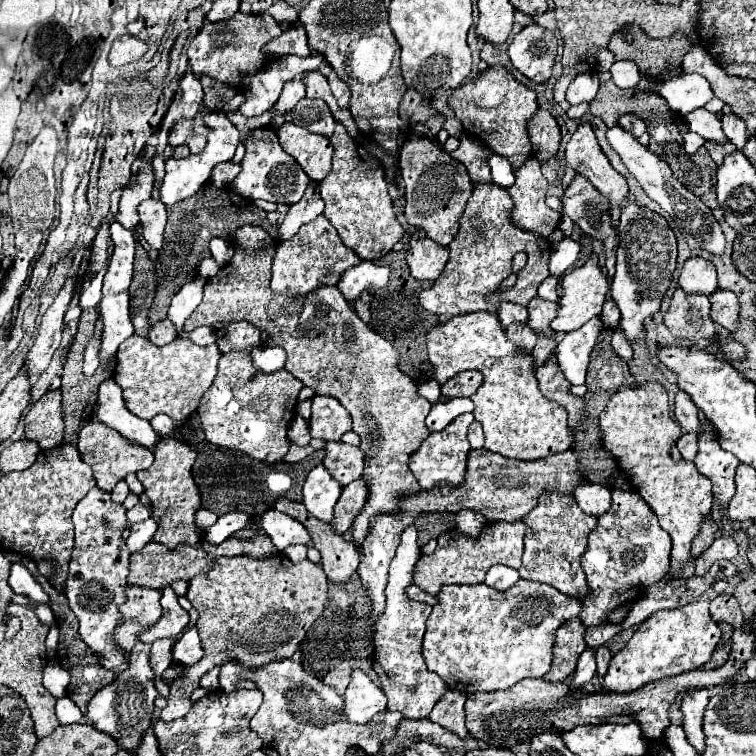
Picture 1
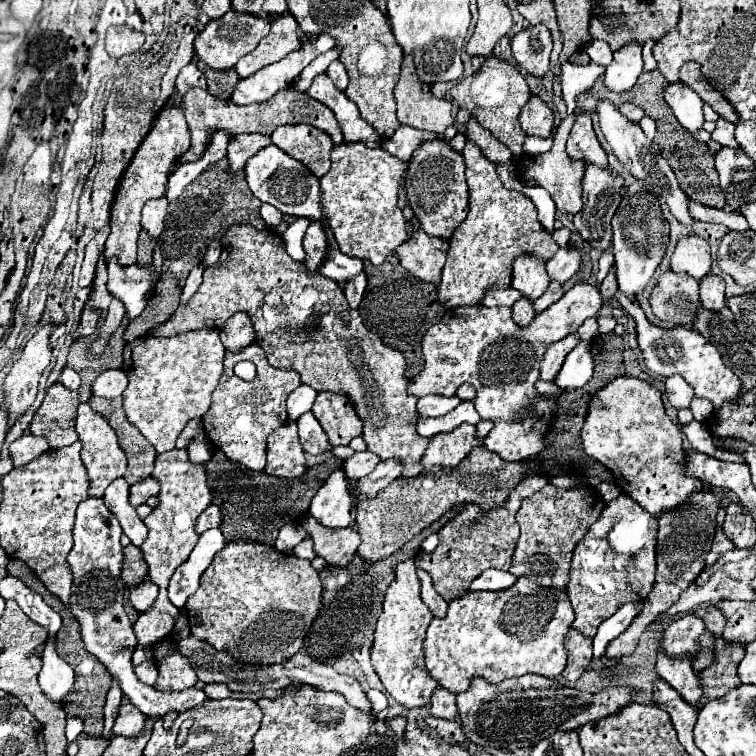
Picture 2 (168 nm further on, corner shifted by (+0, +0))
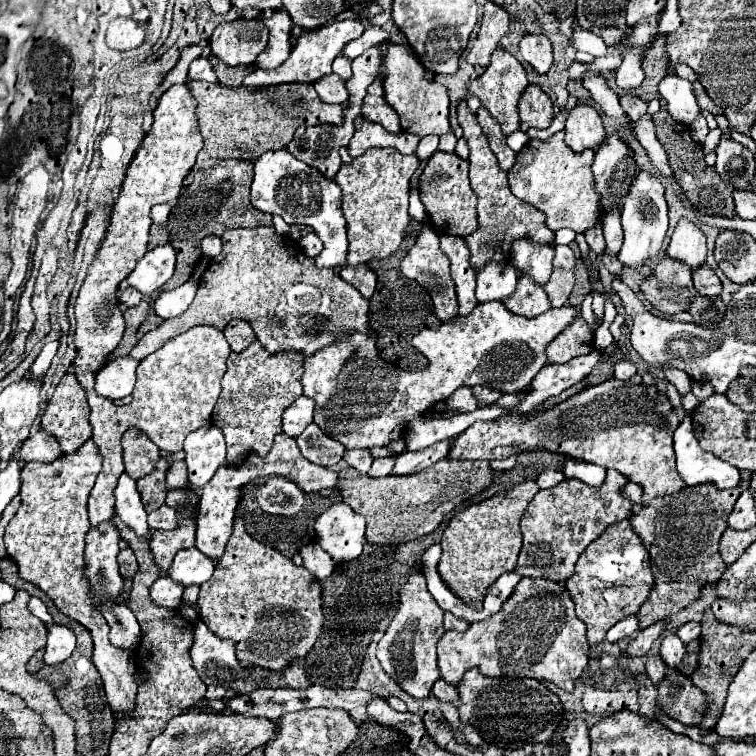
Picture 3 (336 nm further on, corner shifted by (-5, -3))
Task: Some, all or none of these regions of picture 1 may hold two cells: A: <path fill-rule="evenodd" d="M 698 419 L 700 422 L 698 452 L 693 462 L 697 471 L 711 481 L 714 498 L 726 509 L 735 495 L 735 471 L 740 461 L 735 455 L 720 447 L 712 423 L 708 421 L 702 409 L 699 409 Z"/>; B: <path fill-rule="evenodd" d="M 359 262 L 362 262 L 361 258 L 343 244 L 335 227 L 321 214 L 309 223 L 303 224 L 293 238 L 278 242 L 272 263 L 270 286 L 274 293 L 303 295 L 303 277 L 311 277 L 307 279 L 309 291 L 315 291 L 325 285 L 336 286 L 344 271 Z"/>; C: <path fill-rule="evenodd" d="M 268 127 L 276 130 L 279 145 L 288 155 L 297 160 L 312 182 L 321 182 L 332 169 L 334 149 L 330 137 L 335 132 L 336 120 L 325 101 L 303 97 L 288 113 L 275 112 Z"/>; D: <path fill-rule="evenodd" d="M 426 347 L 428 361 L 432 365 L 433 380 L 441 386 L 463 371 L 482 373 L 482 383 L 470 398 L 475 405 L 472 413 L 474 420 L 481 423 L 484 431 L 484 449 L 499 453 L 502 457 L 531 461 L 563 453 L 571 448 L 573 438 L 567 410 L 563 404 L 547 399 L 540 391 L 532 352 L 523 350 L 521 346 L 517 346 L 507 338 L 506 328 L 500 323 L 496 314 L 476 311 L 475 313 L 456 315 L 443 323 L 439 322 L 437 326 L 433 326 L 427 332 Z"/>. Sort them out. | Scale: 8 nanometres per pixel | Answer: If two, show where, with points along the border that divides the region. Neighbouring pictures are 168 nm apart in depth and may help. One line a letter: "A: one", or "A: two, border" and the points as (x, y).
A: one
B: one
C: two, border (275, 129), (284, 121), (290, 121), (311, 132), (322, 134), (329, 138)
D: one

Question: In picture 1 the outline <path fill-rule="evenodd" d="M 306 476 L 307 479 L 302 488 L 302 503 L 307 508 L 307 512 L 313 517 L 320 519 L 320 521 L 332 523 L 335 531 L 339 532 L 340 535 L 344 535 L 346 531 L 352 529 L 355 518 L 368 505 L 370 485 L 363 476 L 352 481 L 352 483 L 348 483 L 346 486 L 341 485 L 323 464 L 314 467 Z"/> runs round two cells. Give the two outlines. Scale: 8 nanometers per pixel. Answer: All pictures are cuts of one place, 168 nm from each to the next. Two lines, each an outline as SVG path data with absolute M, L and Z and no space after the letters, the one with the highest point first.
M323 464L314 467L306 476L307 479L302 488L302 503L310 515L320 521L332 523L334 507L344 485L336 481L334 475L331 475Z
M363 476L343 486L341 496L334 507L332 526L335 531L344 535L346 531L352 529L355 518L368 505L369 494L370 485Z

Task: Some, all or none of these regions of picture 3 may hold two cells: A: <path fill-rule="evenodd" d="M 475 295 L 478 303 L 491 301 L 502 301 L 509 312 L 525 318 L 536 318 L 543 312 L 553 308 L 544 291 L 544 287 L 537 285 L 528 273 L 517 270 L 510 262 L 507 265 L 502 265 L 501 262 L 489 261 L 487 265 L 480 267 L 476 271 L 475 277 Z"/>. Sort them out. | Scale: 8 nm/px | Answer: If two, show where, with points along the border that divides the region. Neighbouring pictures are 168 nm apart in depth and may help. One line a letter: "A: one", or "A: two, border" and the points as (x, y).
A: two, border (519, 273), (518, 281), (511, 295), (505, 297), (502, 301)

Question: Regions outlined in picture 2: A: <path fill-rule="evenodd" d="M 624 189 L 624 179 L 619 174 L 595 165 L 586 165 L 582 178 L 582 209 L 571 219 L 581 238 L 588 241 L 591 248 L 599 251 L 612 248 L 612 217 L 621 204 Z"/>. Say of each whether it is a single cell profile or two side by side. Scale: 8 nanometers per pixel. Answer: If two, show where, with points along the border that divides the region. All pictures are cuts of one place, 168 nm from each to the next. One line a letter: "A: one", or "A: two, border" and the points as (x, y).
A: one

